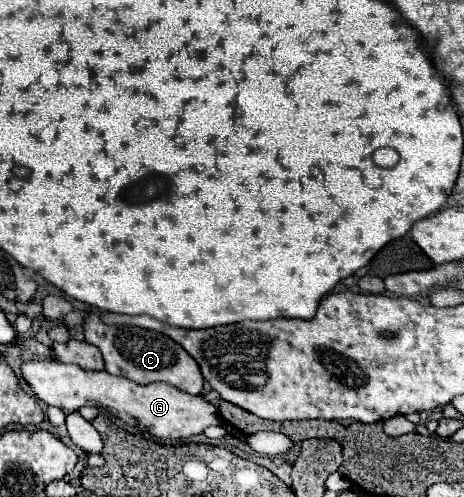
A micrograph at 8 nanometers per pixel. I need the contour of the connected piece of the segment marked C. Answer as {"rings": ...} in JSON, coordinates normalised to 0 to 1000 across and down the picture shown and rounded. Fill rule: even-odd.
{"rings":[[[194,630],[181,646],[181,674],[190,690],[207,694],[220,706],[228,726],[228,746],[241,755],[272,759],[297,775],[353,767],[409,795],[431,795],[440,783],[440,759],[422,726],[397,706],[392,694],[384,694],[379,686],[371,686],[349,670],[284,658],[284,654],[259,654],[259,658],[228,654],[216,646],[207,630]]]}

